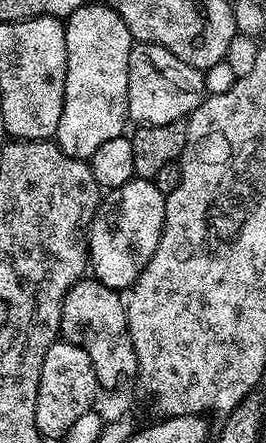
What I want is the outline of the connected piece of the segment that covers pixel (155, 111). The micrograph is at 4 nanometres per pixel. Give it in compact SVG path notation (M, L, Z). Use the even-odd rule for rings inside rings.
M134 44L127 67L128 120L138 126L175 123L188 118L206 99L205 75L202 70L187 66L163 46Z

